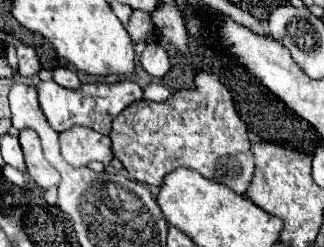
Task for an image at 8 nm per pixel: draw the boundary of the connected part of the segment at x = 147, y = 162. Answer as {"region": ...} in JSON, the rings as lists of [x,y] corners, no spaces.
{"region":[[[198,71],[194,89],[180,89],[174,91],[170,99],[162,103],[154,101],[136,101],[128,105],[112,123],[112,151],[122,161],[122,165],[128,169],[130,177],[138,183],[146,185],[162,185],[166,173],[188,167],[204,175],[206,179],[212,179],[216,183],[222,183],[236,193],[244,193],[252,181],[254,173],[254,155],[250,151],[250,139],[246,135],[246,125],[238,117],[230,91],[220,83],[220,79],[208,71]]]}

